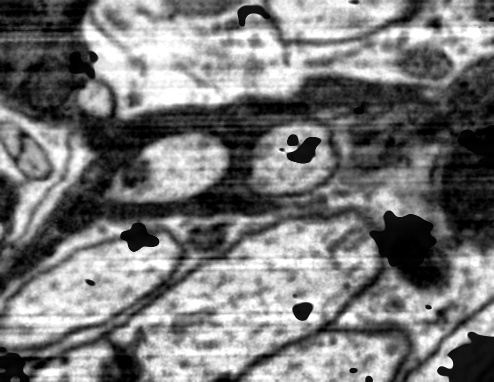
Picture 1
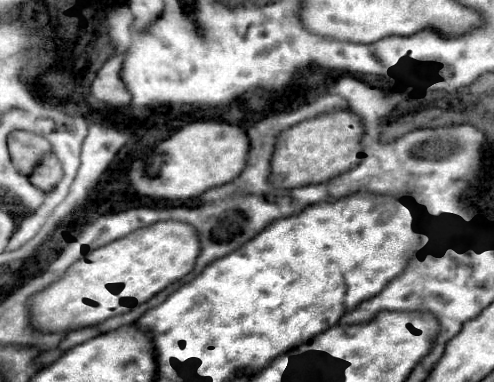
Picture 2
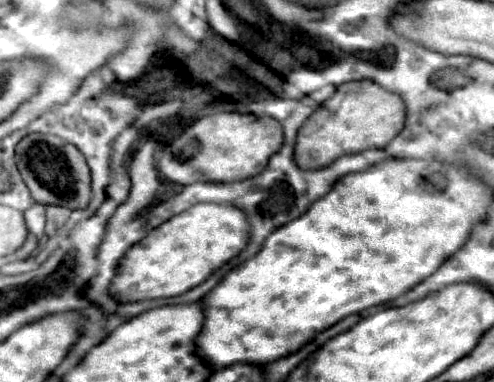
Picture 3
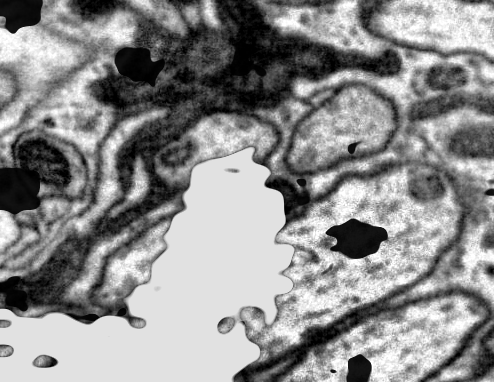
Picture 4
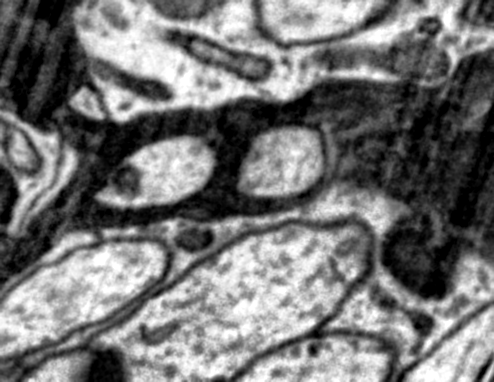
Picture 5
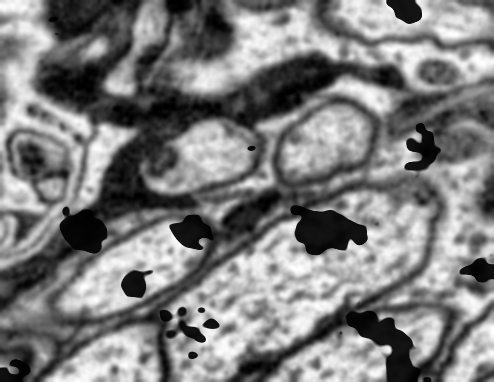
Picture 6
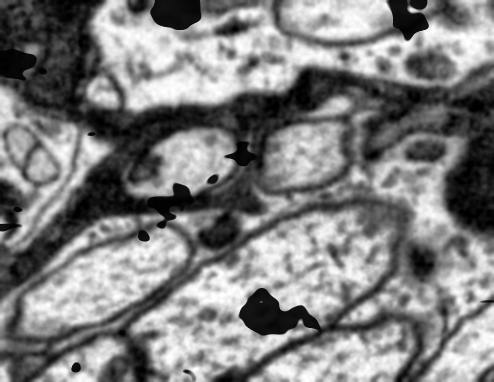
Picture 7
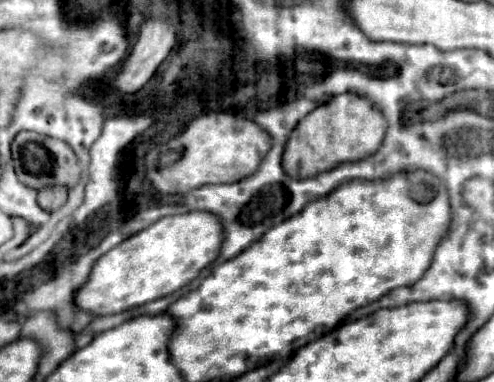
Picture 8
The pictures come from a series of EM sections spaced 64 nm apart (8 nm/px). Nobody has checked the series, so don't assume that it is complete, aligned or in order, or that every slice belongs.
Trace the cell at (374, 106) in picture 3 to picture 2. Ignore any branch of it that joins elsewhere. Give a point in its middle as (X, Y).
(310, 154)

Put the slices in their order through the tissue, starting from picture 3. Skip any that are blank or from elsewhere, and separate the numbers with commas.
3, 4, 8, 6, 2, 7, 1, 5

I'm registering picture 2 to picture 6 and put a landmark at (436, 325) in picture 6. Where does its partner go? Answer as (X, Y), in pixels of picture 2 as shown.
(436, 325)

